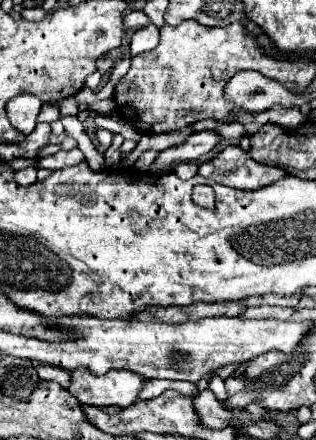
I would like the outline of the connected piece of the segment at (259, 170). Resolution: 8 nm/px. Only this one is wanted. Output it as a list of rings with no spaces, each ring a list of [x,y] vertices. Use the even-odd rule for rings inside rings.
[[[240,146],[224,148],[216,158],[200,164],[198,174],[238,190],[256,190],[286,176],[278,166],[258,164]]]

